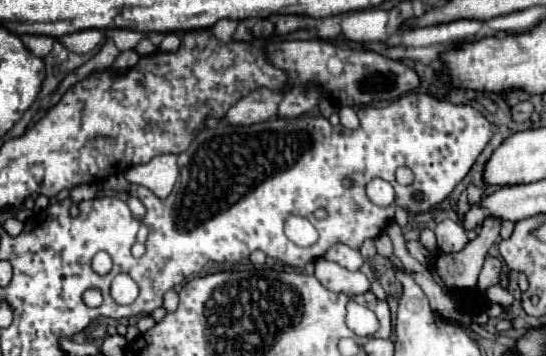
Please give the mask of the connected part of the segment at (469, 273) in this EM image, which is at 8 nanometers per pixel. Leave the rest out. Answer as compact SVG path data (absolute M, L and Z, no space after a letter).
M487 216L481 222L481 230L477 238L473 238L463 250L455 254L433 252L431 256L431 274L433 278L447 288L471 290L477 284L477 276L481 272L481 264L485 262L485 254L489 246L499 238L501 218Z

